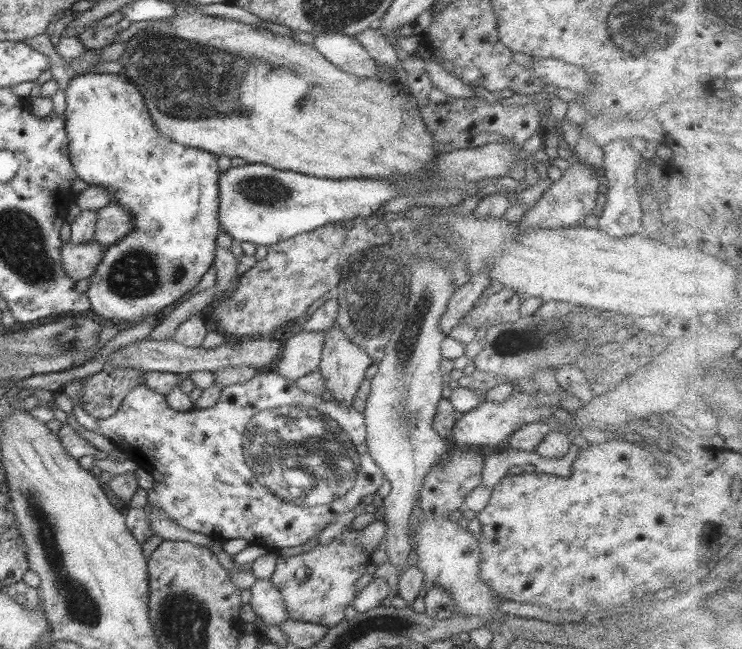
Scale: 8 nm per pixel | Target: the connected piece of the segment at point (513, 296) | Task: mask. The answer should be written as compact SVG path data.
M503 287L491 296L481 296L474 306L463 315L462 324L477 329L485 326L487 322L492 325L513 322L521 316L519 314L520 303L521 298L516 292Z

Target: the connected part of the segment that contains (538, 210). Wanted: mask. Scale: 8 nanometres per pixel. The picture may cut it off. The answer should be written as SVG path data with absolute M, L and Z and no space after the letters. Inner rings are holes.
M572 158L569 160L569 167L563 170L561 177L555 180L543 191L536 203L524 212L516 228L521 231L526 229L545 228L561 229L581 227L588 214L591 214L595 205L595 196L598 193L597 186L601 180L593 177L587 169L587 165L577 163Z

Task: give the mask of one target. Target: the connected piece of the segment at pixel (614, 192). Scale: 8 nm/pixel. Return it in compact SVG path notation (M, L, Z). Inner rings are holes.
M615 139L602 147L603 164L598 171L602 179L606 180L606 201L605 206L598 218L597 228L603 230L608 236L613 238L624 238L633 234L641 233L642 225L640 219L642 216L639 205L639 193L635 191L640 176L637 172L638 161L641 155L629 145L627 139Z

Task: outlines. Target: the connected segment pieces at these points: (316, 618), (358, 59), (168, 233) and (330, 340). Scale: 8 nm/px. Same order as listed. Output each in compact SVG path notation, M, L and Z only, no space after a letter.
M343 530L329 544L317 544L311 550L296 556L279 556L269 582L281 593L286 616L291 620L319 624L331 628L345 617L343 612L355 598L356 580L365 574L371 555L361 548L357 537L361 530Z
M323 33L317 35L317 37L313 37L312 45L315 50L325 58L325 60L328 60L331 64L340 68L341 71L357 77L375 77L379 79L377 76L377 62L367 54L367 51L361 46L361 44L359 44L359 42L357 42L357 40L355 40L354 37L341 33Z
M121 72L113 73L84 73L71 77L69 85L64 92L65 110L64 127L68 142L68 157L70 158L71 167L75 171L76 178L81 179L89 185L99 185L105 187L111 195L111 202L121 205L123 209L127 209L127 213L132 216L133 227L129 234L119 240L116 244L109 245L102 253L101 263L96 270L89 276L89 289L85 292L90 303L90 309L110 320L120 327L131 327L149 318L158 319L163 315L167 308L175 303L177 299L190 291L200 280L201 276L209 270L213 264L214 253L216 250L215 239L220 234L220 225L217 214L217 174L220 172L217 166L217 157L214 154L201 150L200 148L191 148L161 135L159 129L155 127L155 123L149 117L147 109L143 106L143 98L141 93L137 91L137 86L129 83L125 79L125 75Z
M335 322L325 331L317 372L325 381L325 390L327 389L327 392L329 390L333 401L343 403L343 405L352 405L353 397L355 397L359 384L365 376L365 370L371 364L372 359L365 352L362 352L357 345L349 341L345 331L341 331Z

